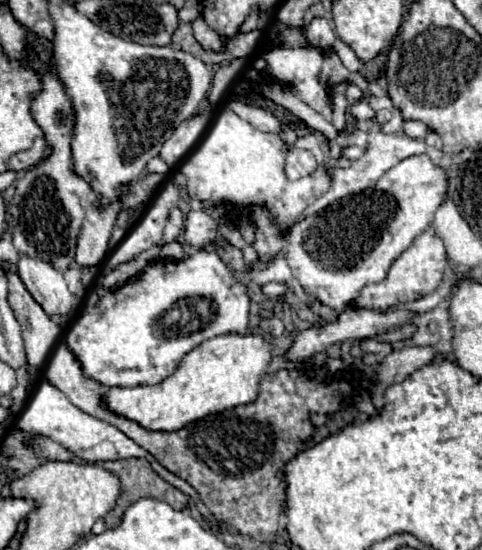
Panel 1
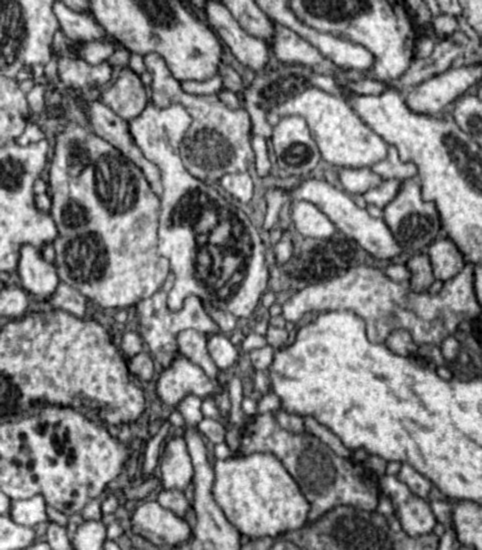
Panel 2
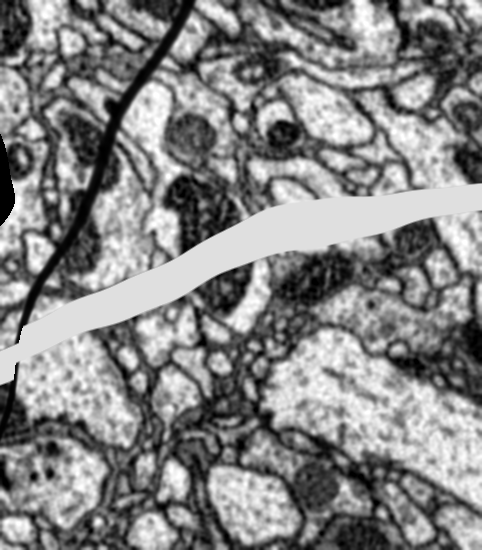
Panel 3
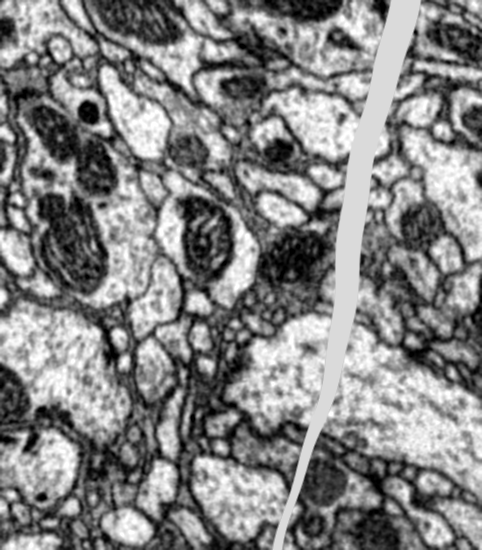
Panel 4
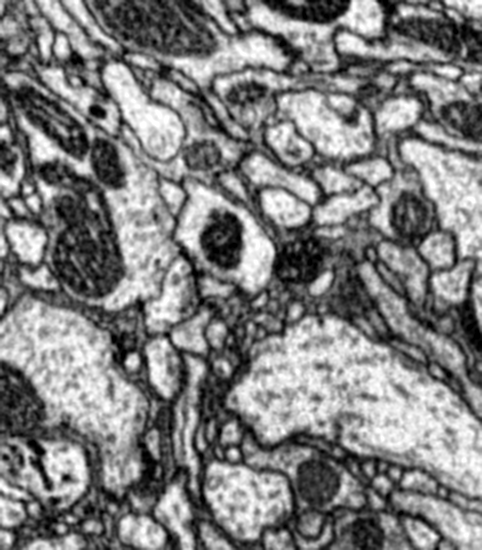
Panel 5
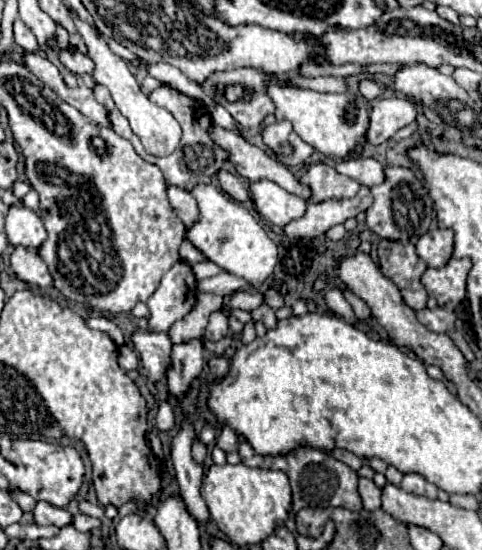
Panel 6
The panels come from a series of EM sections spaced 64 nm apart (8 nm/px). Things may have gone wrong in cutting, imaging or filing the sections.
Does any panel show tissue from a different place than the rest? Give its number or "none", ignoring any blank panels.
1

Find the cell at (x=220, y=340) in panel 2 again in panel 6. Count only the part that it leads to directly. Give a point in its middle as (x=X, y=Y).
(x=218, y=328)

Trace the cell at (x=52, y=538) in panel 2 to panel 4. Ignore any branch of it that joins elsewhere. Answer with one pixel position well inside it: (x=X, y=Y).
(x=20, y=511)

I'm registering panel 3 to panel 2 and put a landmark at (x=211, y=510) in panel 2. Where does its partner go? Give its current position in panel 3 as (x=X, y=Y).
(x=208, y=514)

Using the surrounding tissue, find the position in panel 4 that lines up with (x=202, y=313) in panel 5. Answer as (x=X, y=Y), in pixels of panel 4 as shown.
(x=184, y=310)

